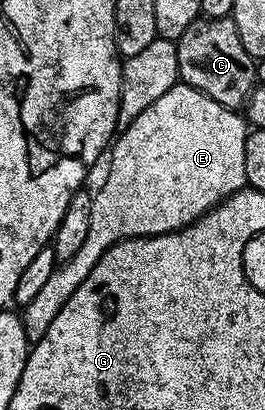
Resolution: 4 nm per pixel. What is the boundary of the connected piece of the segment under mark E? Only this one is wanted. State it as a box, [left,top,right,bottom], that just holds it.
[20,84,248,344]

